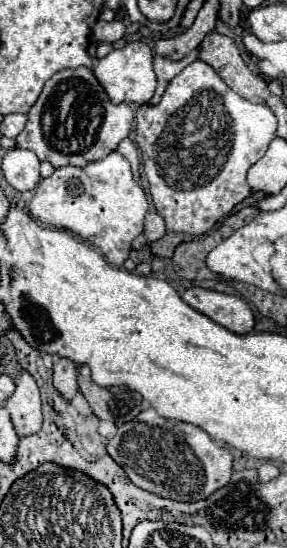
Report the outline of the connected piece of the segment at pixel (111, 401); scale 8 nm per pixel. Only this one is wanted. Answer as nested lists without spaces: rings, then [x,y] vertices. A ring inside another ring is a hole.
[[[82,364],[78,372],[80,392],[86,396],[92,412],[100,420],[112,420],[116,426],[132,420],[142,410],[142,396],[126,386],[102,388],[92,382],[90,366]]]

